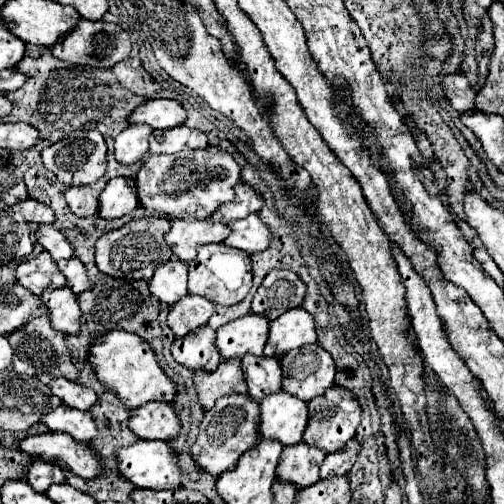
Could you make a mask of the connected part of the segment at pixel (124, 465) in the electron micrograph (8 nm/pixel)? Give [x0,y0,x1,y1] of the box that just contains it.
[118,440,180,490]

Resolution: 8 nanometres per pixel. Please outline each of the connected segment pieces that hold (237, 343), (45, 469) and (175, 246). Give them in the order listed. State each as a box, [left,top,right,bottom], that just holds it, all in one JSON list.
[[216,314,268,360],[26,458,64,494],[166,220,230,262]]

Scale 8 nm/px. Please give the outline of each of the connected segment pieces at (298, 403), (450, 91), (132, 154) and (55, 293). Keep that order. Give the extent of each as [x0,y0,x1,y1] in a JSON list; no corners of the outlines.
[[258,392,308,446],[442,74,476,112],[116,124,152,164],[42,288,80,334]]

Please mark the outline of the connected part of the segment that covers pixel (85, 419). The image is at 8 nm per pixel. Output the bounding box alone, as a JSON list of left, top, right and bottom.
[42,406,96,442]

